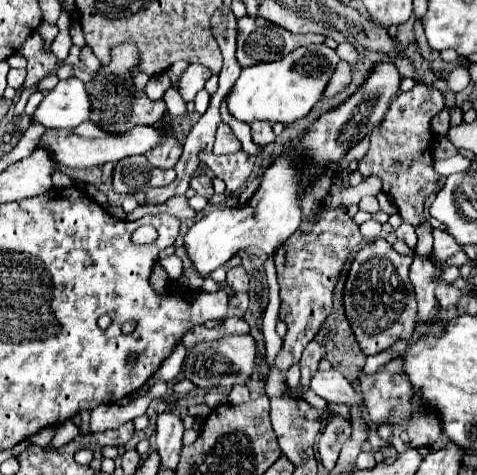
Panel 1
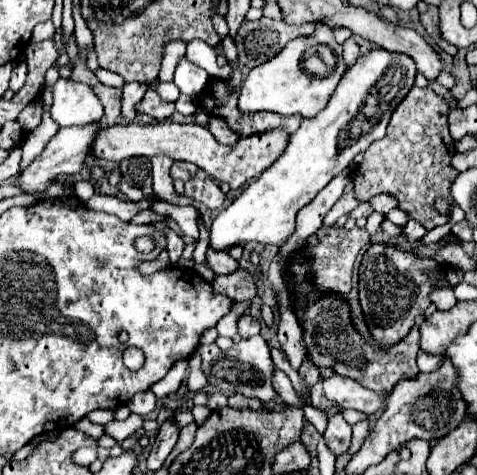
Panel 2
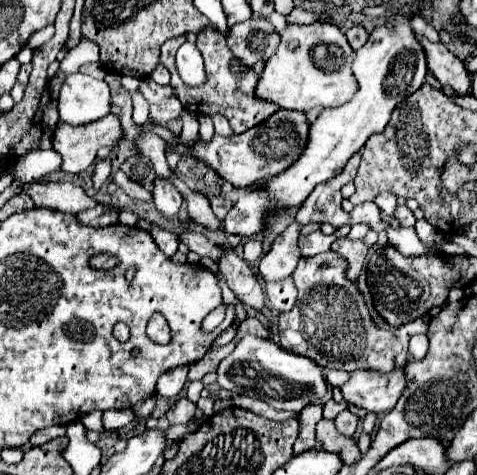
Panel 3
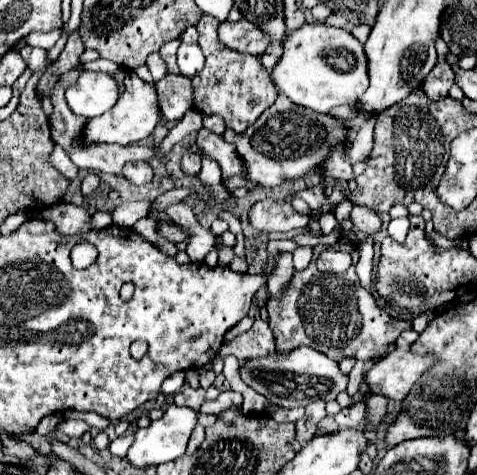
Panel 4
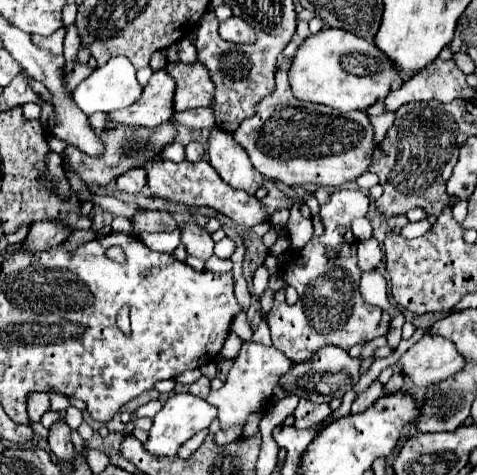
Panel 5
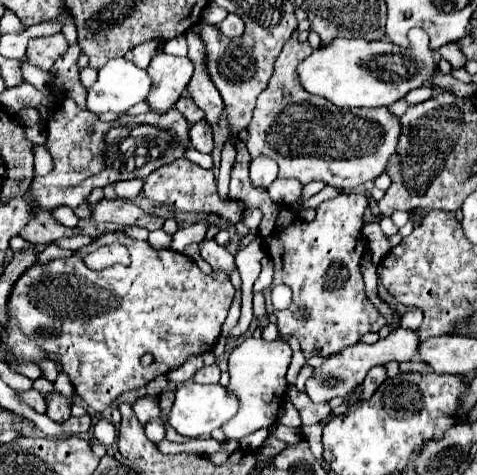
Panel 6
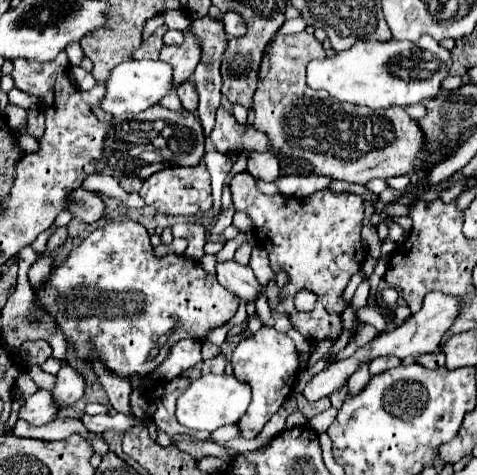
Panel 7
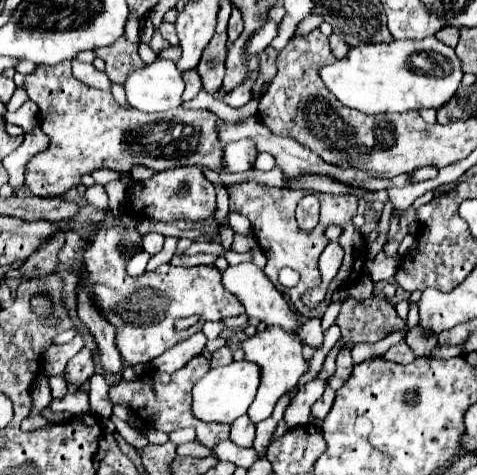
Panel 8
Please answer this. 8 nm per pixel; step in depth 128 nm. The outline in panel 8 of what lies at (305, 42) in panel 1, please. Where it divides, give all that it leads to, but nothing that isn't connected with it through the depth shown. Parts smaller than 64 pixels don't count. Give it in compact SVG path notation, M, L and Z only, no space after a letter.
M232 8L232 16L230 16L230 22L228 22L228 42L232 44L240 34L242 34L242 14L238 8Z

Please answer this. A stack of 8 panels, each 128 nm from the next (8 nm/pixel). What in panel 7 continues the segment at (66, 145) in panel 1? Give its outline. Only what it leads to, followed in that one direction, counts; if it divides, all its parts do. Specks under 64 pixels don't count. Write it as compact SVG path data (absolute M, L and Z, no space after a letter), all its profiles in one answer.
M308 32L292 36L274 36L268 50L270 68L254 94L254 128L264 132L284 166L282 174L300 174L290 162L308 162L310 172L334 180L366 184L372 178L404 176L418 170L430 156L424 150L424 136L416 120L402 108L372 110L364 106L342 104L328 92L312 90L306 84L306 64L312 58L324 58L322 44Z

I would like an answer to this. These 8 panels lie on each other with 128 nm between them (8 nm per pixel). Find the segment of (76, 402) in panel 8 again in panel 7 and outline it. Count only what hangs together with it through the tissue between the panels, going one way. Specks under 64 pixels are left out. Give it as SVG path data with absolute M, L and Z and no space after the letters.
M38 390L36 394L28 396L18 412L20 420L26 420L28 424L34 426L44 426L48 422L54 420L54 416L58 414L58 408L54 406L52 396L46 390Z

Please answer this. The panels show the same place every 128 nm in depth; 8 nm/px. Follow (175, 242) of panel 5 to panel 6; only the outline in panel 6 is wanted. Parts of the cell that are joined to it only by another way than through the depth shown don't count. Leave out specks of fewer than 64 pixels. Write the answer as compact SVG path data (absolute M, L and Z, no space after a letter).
M154 230L154 232L150 232L150 236L148 236L148 244L150 244L152 248L170 248L172 236L170 236L168 232L164 232L164 230Z

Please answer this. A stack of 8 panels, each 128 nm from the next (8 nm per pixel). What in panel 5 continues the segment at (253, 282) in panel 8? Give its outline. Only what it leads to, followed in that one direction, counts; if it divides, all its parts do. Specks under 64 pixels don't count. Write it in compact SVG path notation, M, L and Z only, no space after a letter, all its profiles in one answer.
M184 222L180 226L180 236L182 236L182 246L186 248L186 252L190 256L196 256L200 260L208 260L214 254L212 252L212 248L214 248L212 236L196 222Z

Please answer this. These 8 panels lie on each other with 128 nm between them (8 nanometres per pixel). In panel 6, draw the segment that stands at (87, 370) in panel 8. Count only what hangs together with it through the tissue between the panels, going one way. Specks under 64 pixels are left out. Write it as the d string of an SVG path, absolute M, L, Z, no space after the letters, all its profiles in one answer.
M54 392L54 394L48 394L48 418L50 420L54 420L54 422L66 422L68 418L70 418L70 404L68 404L70 400L68 398L64 398L64 396L60 396L58 392Z

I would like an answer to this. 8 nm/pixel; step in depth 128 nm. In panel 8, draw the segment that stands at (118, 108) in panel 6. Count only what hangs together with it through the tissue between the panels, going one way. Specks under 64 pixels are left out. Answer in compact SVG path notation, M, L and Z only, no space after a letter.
M154 60L152 64L146 64L140 70L132 70L124 82L124 90L126 90L126 102L132 108L140 112L162 112L180 108L184 80L180 78L180 72L172 60Z

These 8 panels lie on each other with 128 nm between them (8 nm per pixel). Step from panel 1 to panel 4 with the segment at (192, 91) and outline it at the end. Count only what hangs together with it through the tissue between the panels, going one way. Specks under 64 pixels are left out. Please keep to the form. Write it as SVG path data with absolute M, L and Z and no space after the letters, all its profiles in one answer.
M180 44L178 66L184 76L196 76L204 68L204 54L198 44Z

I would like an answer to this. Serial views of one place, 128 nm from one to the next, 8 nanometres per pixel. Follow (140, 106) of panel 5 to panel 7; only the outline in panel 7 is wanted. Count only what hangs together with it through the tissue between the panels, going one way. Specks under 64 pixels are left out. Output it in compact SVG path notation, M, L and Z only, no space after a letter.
M184 32L186 40L182 46L164 46L160 50L160 60L172 64L172 84L178 88L186 80L190 80L198 60L200 60L200 46L190 32Z

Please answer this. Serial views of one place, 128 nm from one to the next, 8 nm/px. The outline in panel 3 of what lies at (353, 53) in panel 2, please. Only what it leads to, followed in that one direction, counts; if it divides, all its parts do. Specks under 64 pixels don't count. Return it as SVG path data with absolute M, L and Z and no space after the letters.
M360 25L348 29L345 35L354 52L359 50L369 37L368 32Z

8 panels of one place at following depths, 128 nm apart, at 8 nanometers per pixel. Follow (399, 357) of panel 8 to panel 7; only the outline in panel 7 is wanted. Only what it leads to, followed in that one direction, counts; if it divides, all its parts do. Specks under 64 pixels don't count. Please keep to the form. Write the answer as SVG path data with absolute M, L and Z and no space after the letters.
M380 356L380 358L376 358L376 360L368 366L368 370L370 370L370 376L374 376L374 374L380 374L380 372L384 372L384 370L388 370L388 368L398 366L398 364L400 364L398 358L392 358L392 356Z

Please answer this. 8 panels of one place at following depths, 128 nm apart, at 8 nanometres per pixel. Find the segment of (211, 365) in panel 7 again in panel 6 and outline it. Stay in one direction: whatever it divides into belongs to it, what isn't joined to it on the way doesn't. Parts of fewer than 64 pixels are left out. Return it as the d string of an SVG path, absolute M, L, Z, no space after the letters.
M218 364L204 366L202 370L198 370L194 374L194 382L198 382L198 384L216 384L218 380L220 380L220 368L218 368Z

